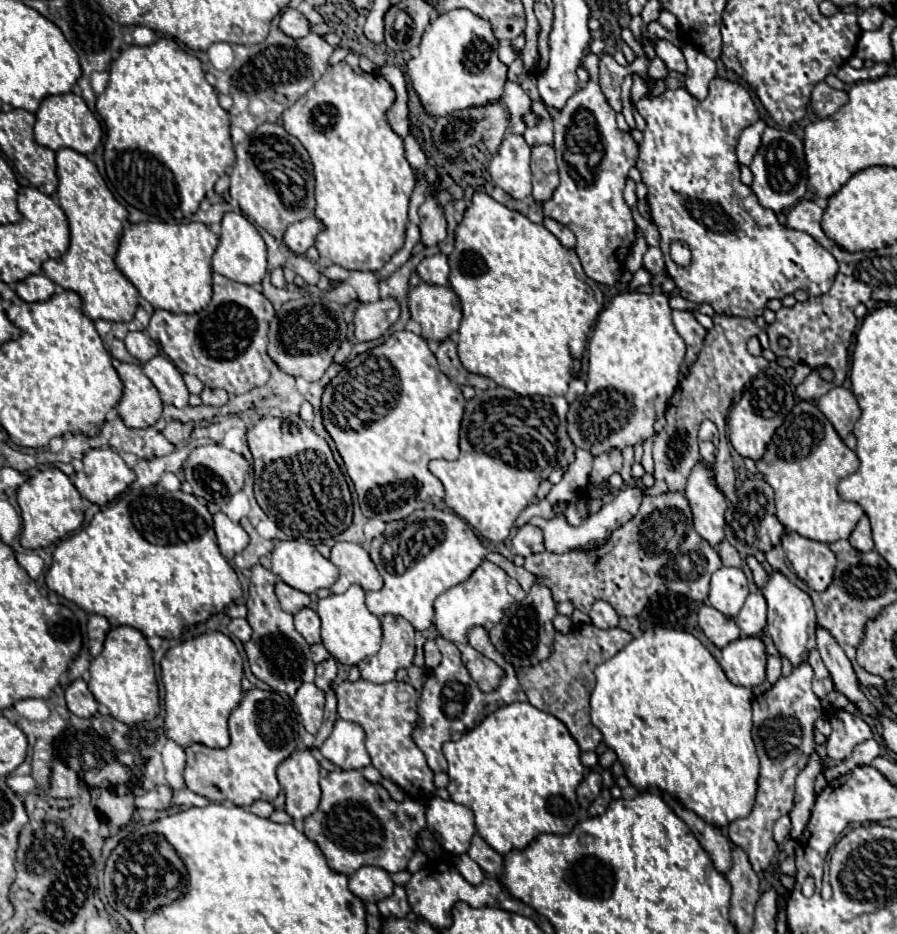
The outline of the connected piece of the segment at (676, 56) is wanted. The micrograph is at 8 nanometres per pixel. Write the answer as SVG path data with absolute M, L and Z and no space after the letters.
M655 39L655 53L667 63L667 67L671 71L679 71L685 73L687 71L687 63L683 63L683 51L675 45L671 45L665 39Z

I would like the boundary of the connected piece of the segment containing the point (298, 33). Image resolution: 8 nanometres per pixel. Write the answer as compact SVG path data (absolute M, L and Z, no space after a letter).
M285 9L281 13L281 21L279 21L279 27L285 35L293 37L293 39L299 39L299 37L305 37L309 33L309 21L297 11L297 9Z

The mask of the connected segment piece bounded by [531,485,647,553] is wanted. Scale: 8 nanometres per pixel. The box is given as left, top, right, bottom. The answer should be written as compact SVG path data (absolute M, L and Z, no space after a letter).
M631 485L631 487L623 487L615 493L615 497L603 505L603 509L595 515L591 515L583 525L579 527L573 527L567 523L565 515L555 515L553 519L541 519L541 517L535 517L531 519L531 523L539 525L543 529L543 535L545 535L545 549L547 551L553 551L553 553L567 553L567 551L577 551L577 549L595 549L599 545L603 545L611 533L615 529L619 529L621 525L625 525L627 521L631 521L637 513L639 513L639 505L643 501L643 495L645 495L645 485Z

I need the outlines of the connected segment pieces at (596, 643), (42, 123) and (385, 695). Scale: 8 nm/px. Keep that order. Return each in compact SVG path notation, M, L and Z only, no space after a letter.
M595 625L575 627L567 635L561 633L555 635L555 649L547 661L519 671L519 683L529 703L545 713L555 715L569 729L571 737L577 741L581 751L595 751L603 739L601 731L593 725L589 717L589 697L595 687L593 671L599 663L605 663L607 659L617 655L631 639L633 635L619 627L613 629L597 629Z
M65 93L65 95L51 95L45 97L37 115L37 123L35 123L35 139L39 145L51 149L51 151L59 151L63 147L69 147L77 153L83 155L91 155L97 145L101 143L101 123L93 117L93 113L89 111L89 107L85 105L85 101L75 95L75 93Z
M365 679L343 681L335 687L337 713L341 719L359 723L367 735L367 751L373 767L389 781L393 781L411 799L429 799L435 795L433 771L429 769L425 755L413 741L413 729L417 727L417 701L419 693L409 683L389 681L371 683Z

